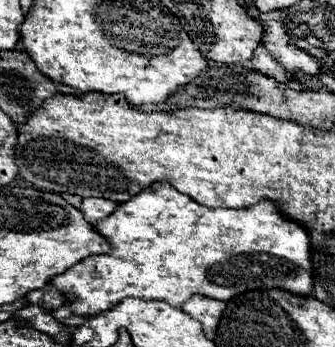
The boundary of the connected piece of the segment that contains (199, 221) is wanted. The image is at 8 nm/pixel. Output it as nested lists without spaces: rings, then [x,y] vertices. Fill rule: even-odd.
[[[155,182],[135,194],[129,202],[119,204],[117,210],[105,220],[97,222],[95,228],[99,234],[109,238],[109,242],[113,242],[111,254],[89,256],[51,280],[51,284],[67,296],[73,312],[79,316],[95,316],[111,306],[117,306],[129,296],[141,300],[165,300],[167,304],[181,308],[195,294],[227,302],[229,298],[249,290],[277,288],[297,296],[311,296],[313,292],[313,272],[309,270],[311,236],[301,222],[297,224],[295,220],[287,218],[271,200],[263,200],[239,210],[209,208],[195,202],[187,194],[177,192],[169,182]]]

